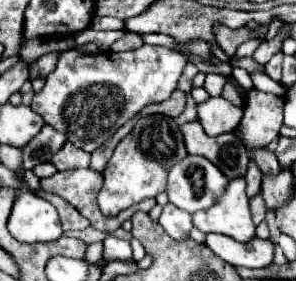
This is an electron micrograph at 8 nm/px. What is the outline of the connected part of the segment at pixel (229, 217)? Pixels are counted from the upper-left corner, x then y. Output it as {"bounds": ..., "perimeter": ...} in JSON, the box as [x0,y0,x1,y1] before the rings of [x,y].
{"bounds":[192,178,256,242],"perimeter":[[[234,178],[226,186],[226,194],[204,212],[196,212],[192,222],[204,234],[218,232],[226,234],[238,242],[248,242],[256,236],[256,226],[252,224],[252,214],[246,198],[244,178]]]}

